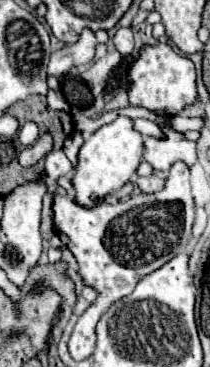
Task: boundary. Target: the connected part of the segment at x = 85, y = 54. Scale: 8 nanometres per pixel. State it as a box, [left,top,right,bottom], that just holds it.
[47,29,97,77]

